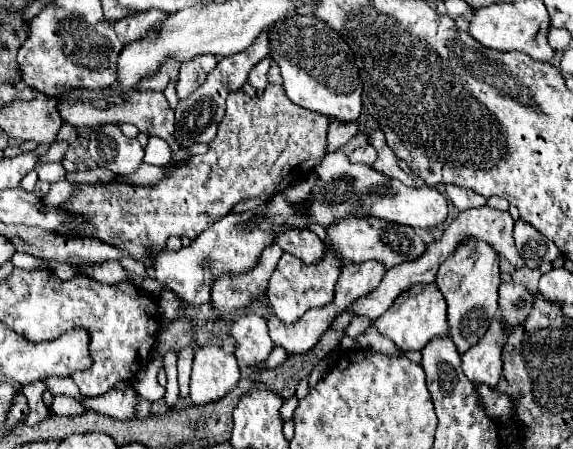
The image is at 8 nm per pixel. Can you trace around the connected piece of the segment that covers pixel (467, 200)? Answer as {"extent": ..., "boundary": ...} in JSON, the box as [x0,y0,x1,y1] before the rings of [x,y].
{"extent":[445,185,485,211],"boundary":[[[445,185],[445,193],[447,193],[449,201],[461,211],[485,205],[485,197],[481,197],[479,193],[473,193],[471,189],[463,189],[457,185]]]}

